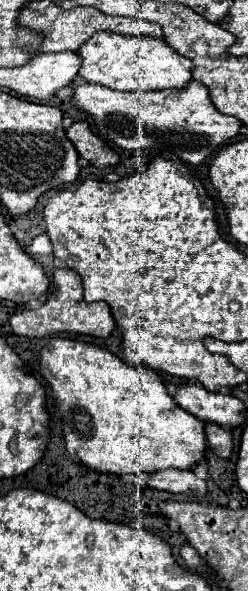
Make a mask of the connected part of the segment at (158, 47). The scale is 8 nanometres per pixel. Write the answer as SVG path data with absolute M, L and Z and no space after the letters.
M96 32L84 46L78 48L78 54L82 56L80 76L86 82L92 84L104 84L112 90L178 90L186 86L188 80L192 80L192 60L176 54L164 40L152 38L152 36L122 36L114 32Z

